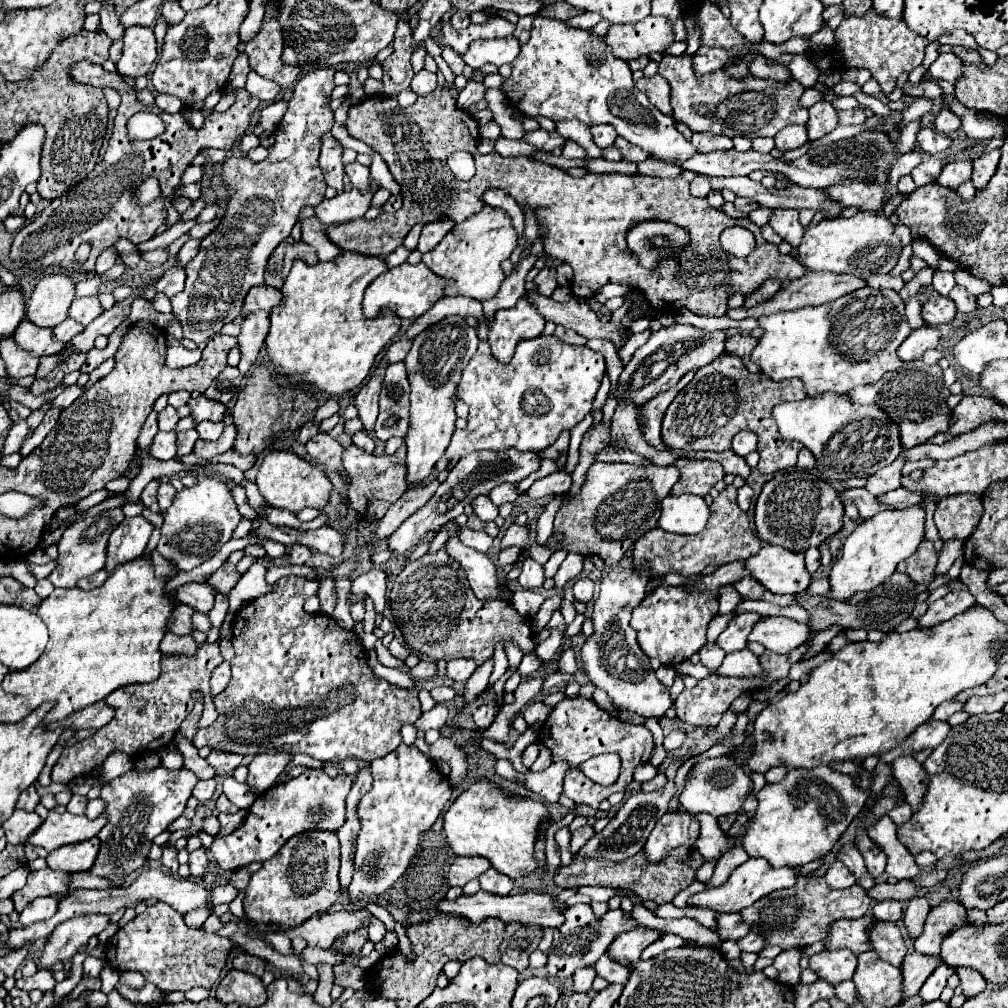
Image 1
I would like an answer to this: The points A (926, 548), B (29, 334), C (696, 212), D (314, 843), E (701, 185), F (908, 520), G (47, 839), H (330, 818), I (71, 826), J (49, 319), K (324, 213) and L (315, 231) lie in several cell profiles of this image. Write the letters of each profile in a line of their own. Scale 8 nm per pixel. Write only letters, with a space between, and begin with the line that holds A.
A
B
C
D
E
F
G I
H
J
K
L

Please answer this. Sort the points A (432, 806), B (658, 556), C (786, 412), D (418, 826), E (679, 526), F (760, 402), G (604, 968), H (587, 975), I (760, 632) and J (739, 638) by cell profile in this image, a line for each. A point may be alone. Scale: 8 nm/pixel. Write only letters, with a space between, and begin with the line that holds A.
A D
B
C
E
F
G
H
I
J

